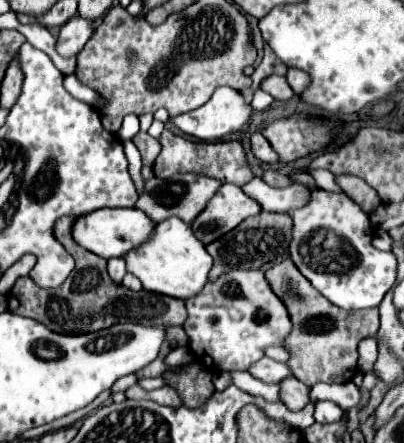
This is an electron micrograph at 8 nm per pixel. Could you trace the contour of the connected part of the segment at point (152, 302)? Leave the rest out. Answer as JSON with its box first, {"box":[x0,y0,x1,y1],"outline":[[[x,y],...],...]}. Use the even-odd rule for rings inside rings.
{"box":[18,216,186,334],"outline":[[[64,216],[56,222],[54,234],[56,240],[72,254],[76,260],[74,270],[66,278],[66,282],[60,288],[54,290],[44,290],[38,288],[30,278],[18,278],[18,314],[30,316],[44,326],[48,326],[54,332],[60,334],[86,334],[86,332],[96,332],[102,328],[112,326],[114,322],[132,322],[132,324],[142,324],[142,326],[182,326],[186,320],[186,306],[184,300],[172,298],[172,296],[162,296],[156,292],[132,292],[128,288],[122,288],[120,284],[116,286],[108,272],[106,272],[106,260],[90,254],[88,250],[80,248],[70,234],[74,216]]]}

